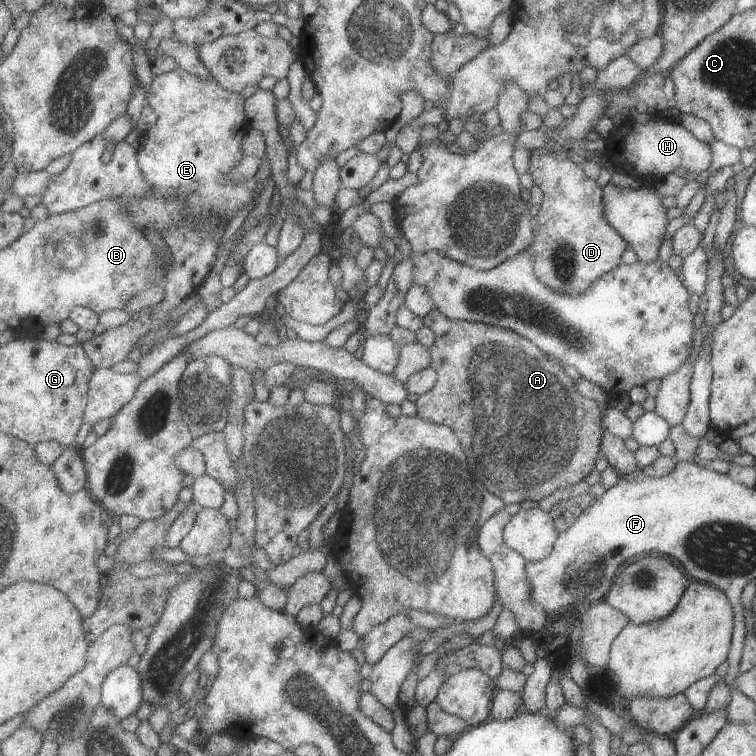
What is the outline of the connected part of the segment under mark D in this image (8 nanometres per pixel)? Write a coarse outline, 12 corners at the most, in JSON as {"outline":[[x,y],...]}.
{"outline":[[566,150],[529,151],[535,280],[583,294],[620,264],[602,190]]}

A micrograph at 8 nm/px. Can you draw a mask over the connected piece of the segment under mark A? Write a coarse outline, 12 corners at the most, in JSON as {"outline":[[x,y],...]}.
{"outline":[[424,324],[449,426],[504,505],[594,470],[602,405],[527,338]]}

